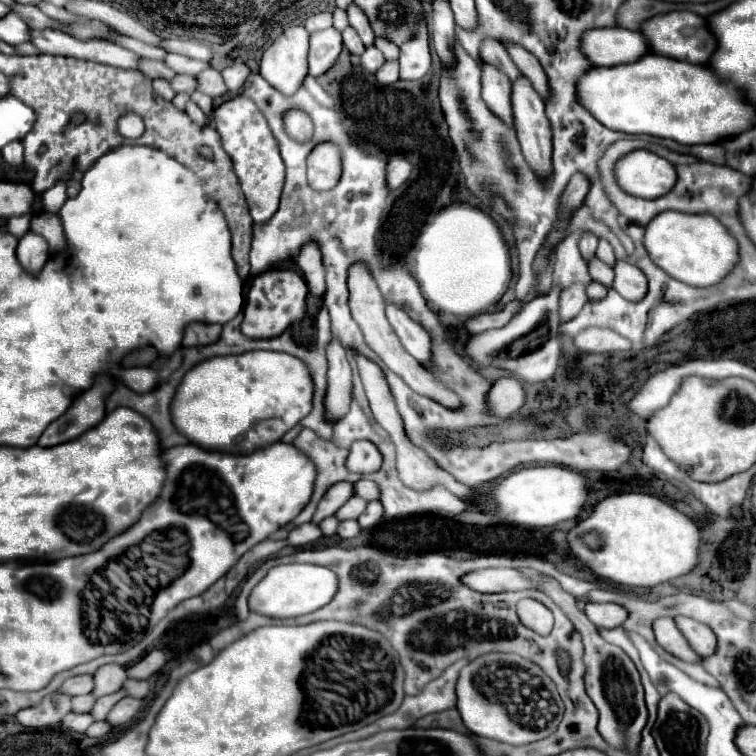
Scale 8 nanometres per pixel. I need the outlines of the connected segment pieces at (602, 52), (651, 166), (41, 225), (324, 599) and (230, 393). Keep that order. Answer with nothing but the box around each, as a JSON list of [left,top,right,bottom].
[[581,26,651,66],[617,150,677,198],[31,212,65,254],[249,564,339,618],[171,350,313,454]]

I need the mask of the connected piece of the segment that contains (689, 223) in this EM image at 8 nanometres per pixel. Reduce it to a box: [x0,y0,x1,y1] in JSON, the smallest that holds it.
[645,212,739,288]

